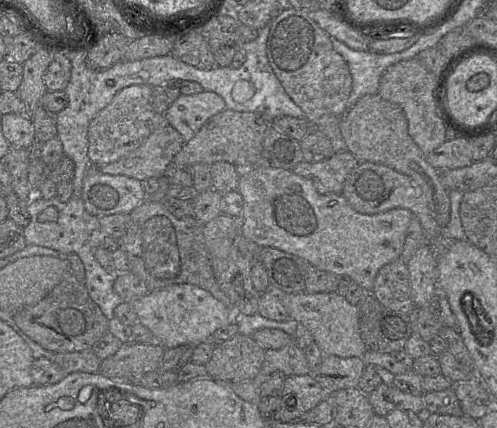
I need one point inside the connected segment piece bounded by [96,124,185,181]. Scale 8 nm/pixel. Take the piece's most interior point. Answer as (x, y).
(150, 159)

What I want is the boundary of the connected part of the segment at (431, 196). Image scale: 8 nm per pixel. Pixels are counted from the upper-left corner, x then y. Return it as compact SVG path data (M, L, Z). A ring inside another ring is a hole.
M378 94L359 98L347 109L339 121L339 129L347 146L359 162L372 162L388 166L410 177L423 191L432 217L440 228L450 221L449 191L440 181L439 171L426 160L408 133L405 114L400 106L384 100Z

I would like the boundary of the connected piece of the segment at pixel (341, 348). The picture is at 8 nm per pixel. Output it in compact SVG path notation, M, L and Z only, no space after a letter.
M269 287L266 291L280 300L291 319L310 331L324 356L362 358L368 351L360 335L358 306L350 304L338 292L288 294L275 287Z

